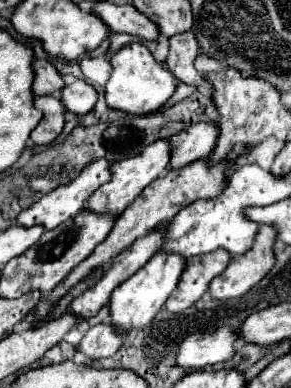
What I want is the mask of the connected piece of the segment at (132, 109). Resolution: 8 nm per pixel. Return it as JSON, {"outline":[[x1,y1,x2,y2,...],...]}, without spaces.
{"outline":[[139,41,129,43,119,53,115,53,111,57,111,65,113,73,105,85,105,101,109,107,125,111,129,115,149,115,159,111,177,89,175,75,171,75,163,63,155,61,153,53]]}

